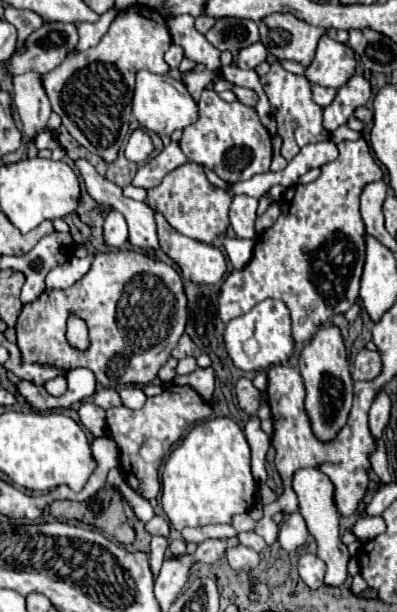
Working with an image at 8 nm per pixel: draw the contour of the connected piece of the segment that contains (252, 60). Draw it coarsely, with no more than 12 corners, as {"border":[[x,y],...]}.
{"border":[[253,43],[239,51],[237,65],[255,69],[267,59],[267,49]]}

